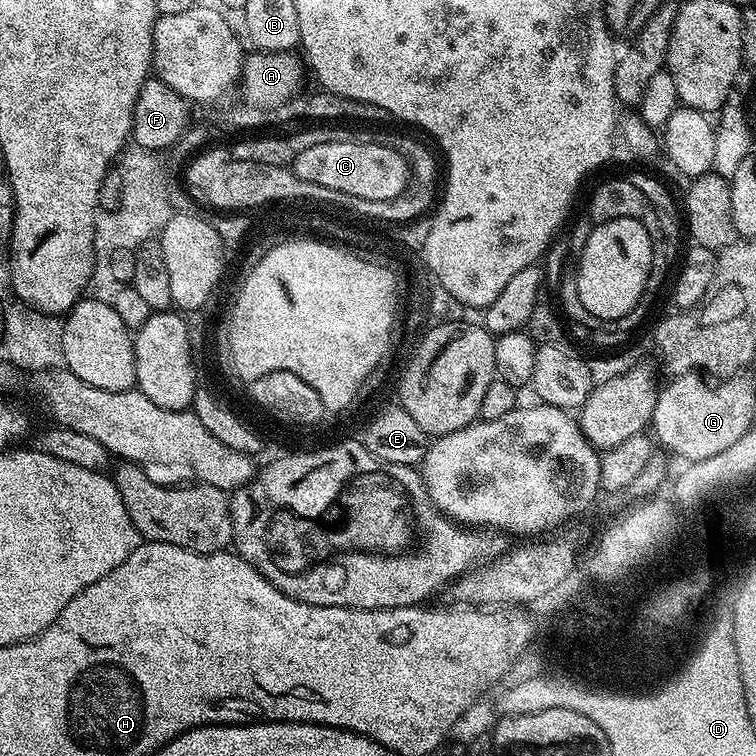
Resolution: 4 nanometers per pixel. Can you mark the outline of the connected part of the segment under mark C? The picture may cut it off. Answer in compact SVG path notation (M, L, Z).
M318 142L318 146L310 146L295 156L290 167L302 182L314 182L314 186L327 186L329 190L374 202L405 195L410 183L409 160L385 144Z

